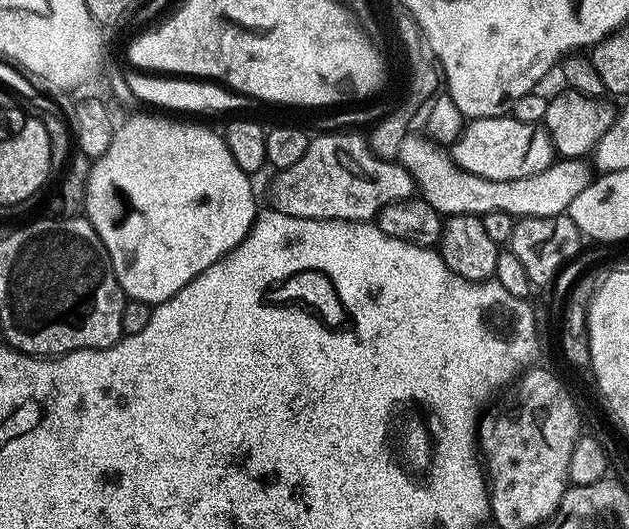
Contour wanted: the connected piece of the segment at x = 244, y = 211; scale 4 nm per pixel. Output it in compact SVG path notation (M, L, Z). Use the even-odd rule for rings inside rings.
M148 113L152 114L138 114L135 118L128 119L123 126L121 123L114 131L112 144L108 144L108 152L104 152L104 156L93 159L87 180L84 214L90 219L92 228L96 228L100 240L108 252L114 274L118 278L118 283L122 285L123 295L136 302L157 304L176 296L176 292L180 292L180 288L184 288L184 284L188 284L196 276L200 276L200 272L204 272L204 268L216 264L216 260L220 260L222 255L229 250L236 249L254 226L256 209L254 210L254 190L250 187L251 175L242 171L240 164L236 164L236 160L232 160L232 152L228 152L226 139L219 131L217 134L216 131L209 130L206 126L197 126L194 122L173 122L170 119L173 117L157 118L157 113Z

